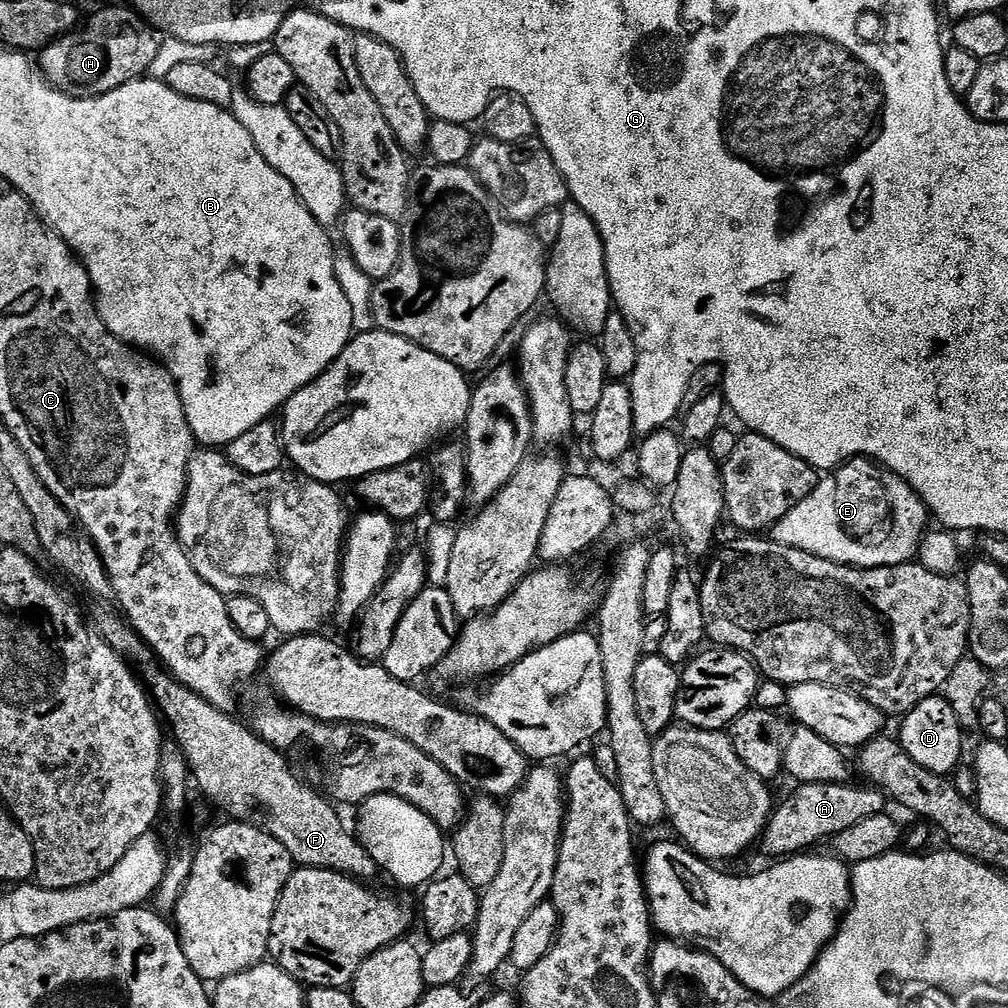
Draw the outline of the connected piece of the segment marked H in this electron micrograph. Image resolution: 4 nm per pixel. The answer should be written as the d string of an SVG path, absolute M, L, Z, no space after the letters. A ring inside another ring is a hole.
M100 8L92 17L76 27L65 36L58 37L53 44L48 44L39 53L38 67L44 73L45 80L75 100L89 100L102 94L110 94L118 90L118 86L126 86L130 82L147 77L148 72L156 64L160 56L160 36L155 24L144 19L135 8Z

